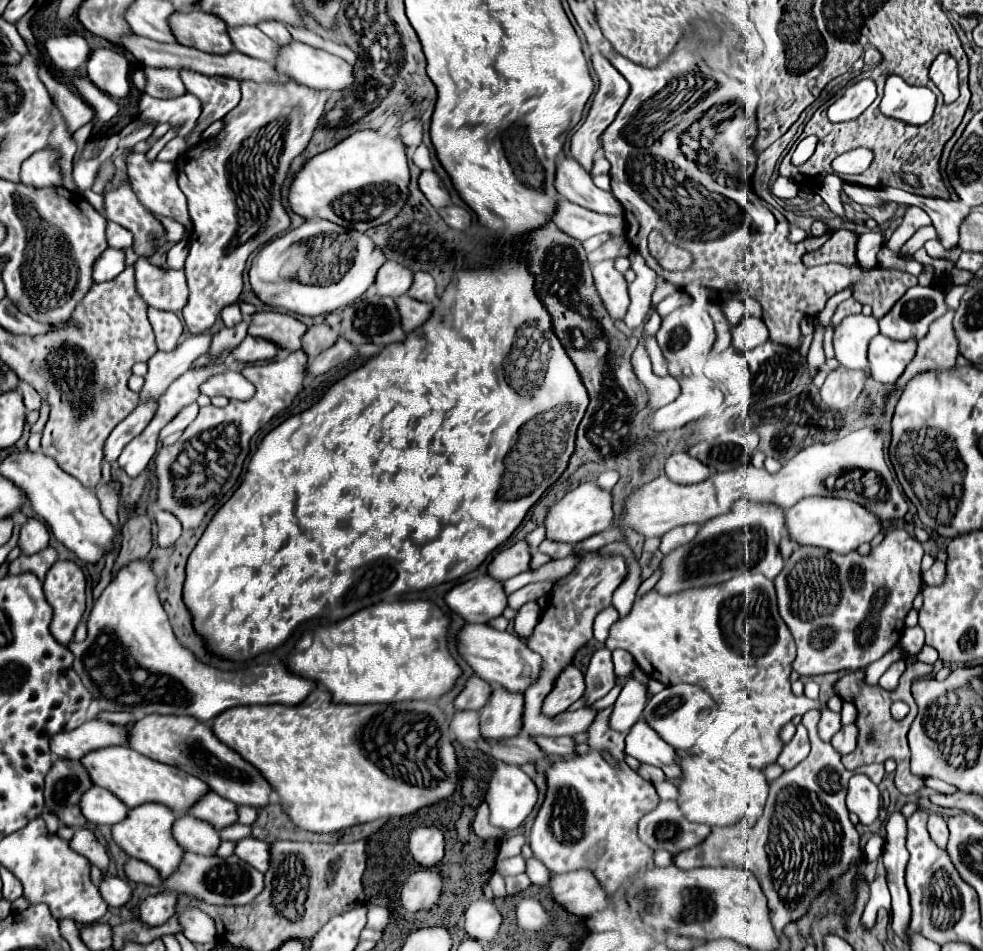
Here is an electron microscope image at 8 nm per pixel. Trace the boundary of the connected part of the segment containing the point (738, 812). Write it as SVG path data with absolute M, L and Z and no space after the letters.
M702 755L682 757L680 767L682 767L682 783L678 785L680 791L678 805L682 807L686 819L690 819L692 823L704 823L708 827L716 825L728 827L746 819L748 825L752 827L762 815L768 797L768 781L760 769L748 769L736 765L734 773L726 773L714 761Z

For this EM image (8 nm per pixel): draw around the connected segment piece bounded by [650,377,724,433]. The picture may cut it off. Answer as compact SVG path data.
M688 377L680 379L682 393L676 401L660 407L652 421L650 429L656 433L670 433L682 429L690 421L712 417L724 407L724 395L708 379Z

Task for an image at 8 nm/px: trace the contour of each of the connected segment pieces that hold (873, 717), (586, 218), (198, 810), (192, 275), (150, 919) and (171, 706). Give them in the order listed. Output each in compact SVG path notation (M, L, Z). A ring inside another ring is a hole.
M908 661L908 667L900 679L900 685L894 689L894 691L886 691L886 689L880 689L880 687L870 687L864 683L864 671L854 671L850 675L844 675L838 683L836 683L836 695L844 701L852 701L858 709L858 719L856 719L856 725L860 729L860 735L858 735L858 747L854 749L854 753L850 755L844 755L842 757L842 763L846 769L854 771L862 765L868 765L868 763L884 763L888 757L892 757L898 767L896 767L896 777L894 777L894 783L898 787L900 793L904 795L912 795L916 791L920 791L924 787L924 779L922 777L916 777L916 775L910 775L910 749L908 749L908 741L906 741L906 733L910 729L910 723L914 721L916 717L916 703L914 703L914 697L910 693L910 683L914 677L926 677L932 673L932 665L924 665L924 663L916 663L916 661ZM894 701L904 701L912 707L912 717L904 717L900 721L896 721L892 715L890 715L890 705Z
M566 199L556 201L556 209L550 221L560 231L566 231L566 235L578 241L586 241L598 233L608 233L610 237L626 237L626 221L622 215L600 215Z
M210 791L206 799L200 799L192 809L190 815L208 821L216 827L216 831L222 831L238 821L238 807L230 803L228 799L222 799L218 793Z
M242 81L242 101L234 111L230 111L230 115L226 115L224 131L212 139L204 139L178 157L178 185L188 199L192 219L192 233L188 237L190 253L184 267L190 297L182 309L182 317L194 335L208 331L214 325L218 311L224 305L238 301L242 293L242 271L250 253L290 227L290 217L282 205L282 183L286 181L292 159L306 149L320 117L324 115L326 99L328 91L314 91L298 83L282 87Z
M158 893L154 897L148 897L140 905L140 921L150 927L166 923L172 915L174 915L174 899L170 899L170 895Z
M146 559L120 567L112 583L94 603L88 617L86 641L72 641L68 645L76 657L74 671L98 701L100 711L188 715L198 721L210 721L238 705L298 705L314 691L314 679L292 673L282 661L276 665L250 665L232 672L218 671L196 661L174 637L156 583L158 577Z

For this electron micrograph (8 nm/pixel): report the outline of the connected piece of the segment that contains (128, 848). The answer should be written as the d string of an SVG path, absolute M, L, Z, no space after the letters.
M146 803L142 807L130 809L126 821L118 823L112 827L114 841L134 859L146 861L150 867L154 867L160 875L160 879L168 879L182 863L184 859L184 849L176 843L172 835L172 825L176 821L176 815L168 809L162 807L160 803Z

